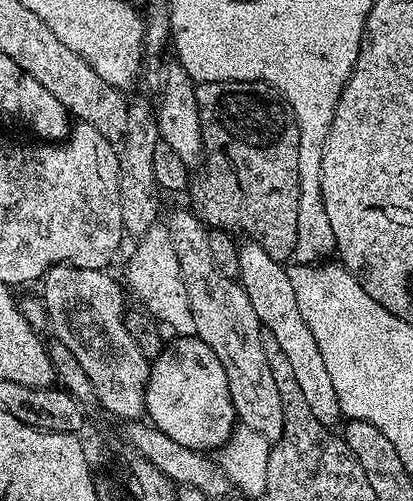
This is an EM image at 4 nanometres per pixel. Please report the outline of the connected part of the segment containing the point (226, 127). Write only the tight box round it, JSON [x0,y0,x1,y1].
[193,80,299,262]

